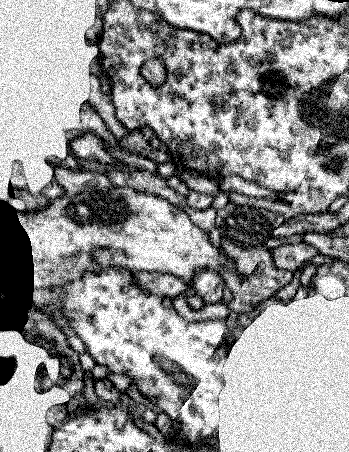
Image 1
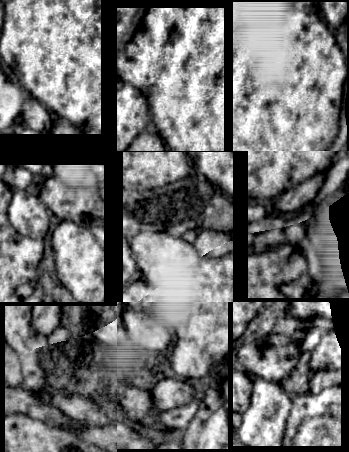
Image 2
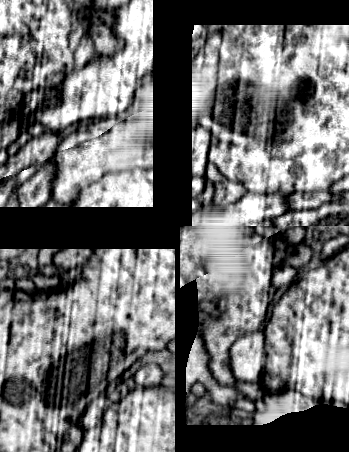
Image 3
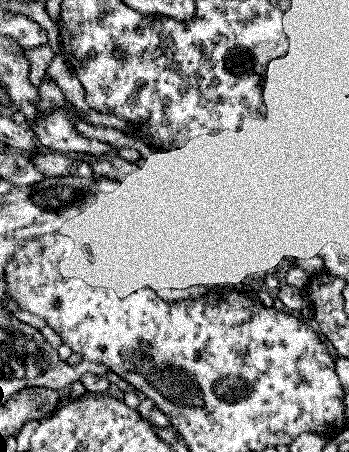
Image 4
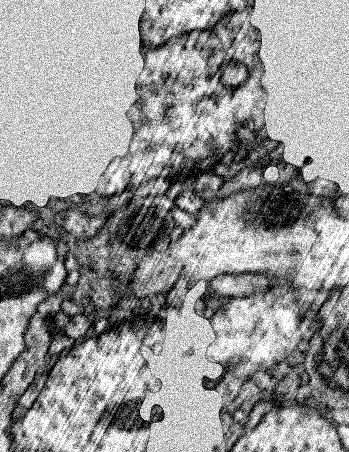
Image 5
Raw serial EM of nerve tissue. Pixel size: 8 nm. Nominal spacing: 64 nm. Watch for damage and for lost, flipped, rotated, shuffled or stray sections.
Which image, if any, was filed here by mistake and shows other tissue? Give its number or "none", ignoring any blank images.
2

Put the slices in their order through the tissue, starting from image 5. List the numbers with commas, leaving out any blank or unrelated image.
5, 1, 4, 3

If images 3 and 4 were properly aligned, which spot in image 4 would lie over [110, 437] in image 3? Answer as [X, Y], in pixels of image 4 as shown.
[140, 446]

